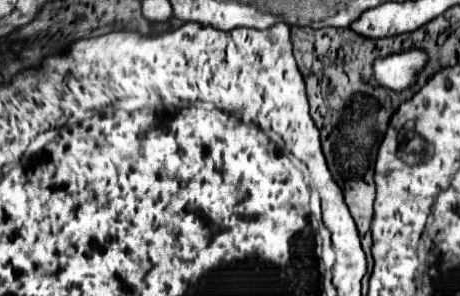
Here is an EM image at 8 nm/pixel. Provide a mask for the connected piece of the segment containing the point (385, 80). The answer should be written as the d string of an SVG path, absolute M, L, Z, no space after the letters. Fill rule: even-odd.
M408 50L400 54L388 54L386 58L376 58L372 68L378 86L392 92L404 92L418 82L418 76L426 64L428 54L424 50Z

